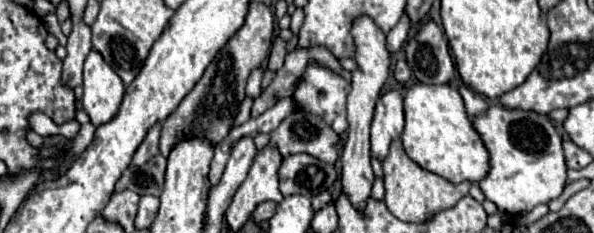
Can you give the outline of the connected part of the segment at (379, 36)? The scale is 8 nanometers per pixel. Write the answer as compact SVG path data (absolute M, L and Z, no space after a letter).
M358 16L352 24L352 38L354 38L354 60L356 68L352 70L352 90L348 94L348 140L342 150L342 172L340 184L342 194L354 204L354 208L364 210L366 200L370 198L370 190L374 184L374 172L370 166L370 124L374 116L376 100L380 98L380 90L390 74L390 52L386 48L386 34L370 20L368 16Z

